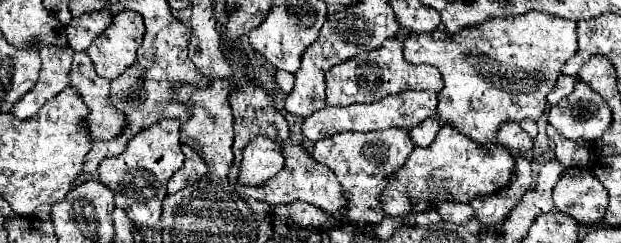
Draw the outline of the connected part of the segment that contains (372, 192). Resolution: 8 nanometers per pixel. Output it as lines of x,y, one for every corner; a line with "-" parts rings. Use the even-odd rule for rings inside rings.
387,128
375,132
351,132
351,134
335,134
331,138
323,138
315,142
313,158
319,164
333,168
337,180
343,186
345,198
349,200
347,216
353,222
381,222
383,208
381,208
381,192
385,190
387,178
397,174
399,168
407,162
409,154
413,152
415,144
411,136
403,128

